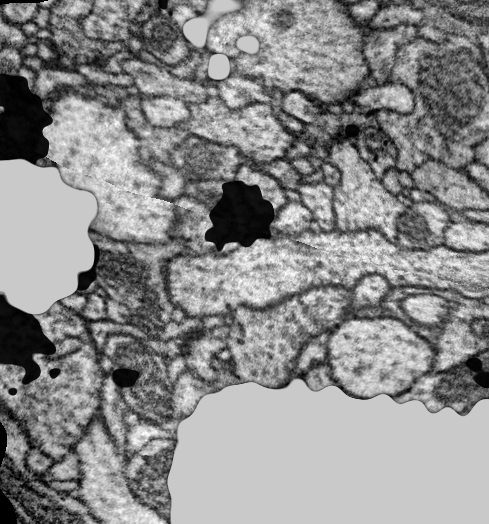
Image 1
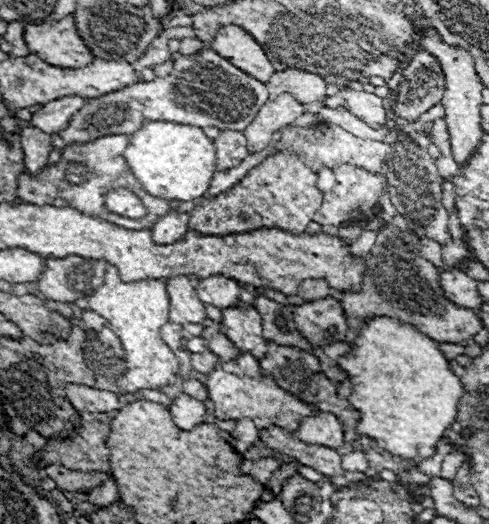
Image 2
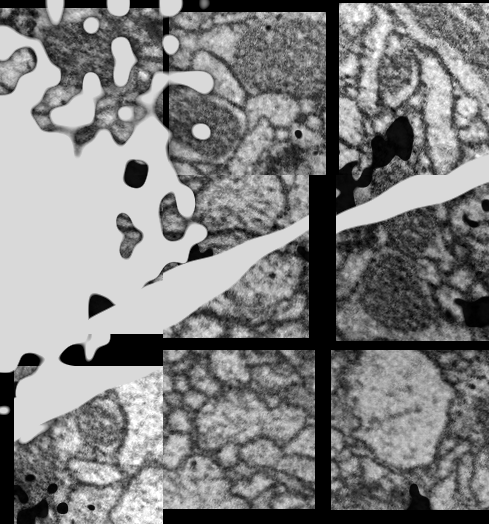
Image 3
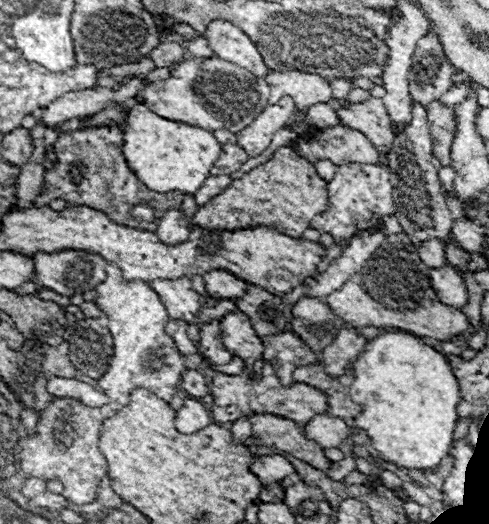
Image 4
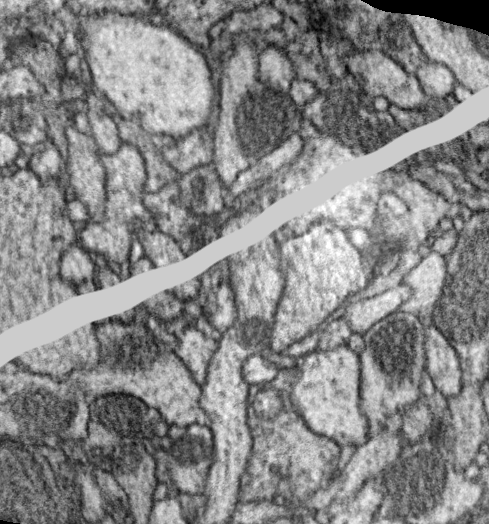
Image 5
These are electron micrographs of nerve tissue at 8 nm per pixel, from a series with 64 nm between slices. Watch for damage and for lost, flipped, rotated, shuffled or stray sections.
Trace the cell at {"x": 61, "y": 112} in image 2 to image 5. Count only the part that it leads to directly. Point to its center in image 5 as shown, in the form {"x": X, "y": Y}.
{"x": 377, "y": 452}

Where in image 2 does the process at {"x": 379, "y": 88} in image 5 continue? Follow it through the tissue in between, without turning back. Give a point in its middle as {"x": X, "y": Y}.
{"x": 462, "y": 101}

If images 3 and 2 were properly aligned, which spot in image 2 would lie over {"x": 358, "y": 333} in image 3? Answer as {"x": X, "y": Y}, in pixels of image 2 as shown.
{"x": 360, "y": 314}

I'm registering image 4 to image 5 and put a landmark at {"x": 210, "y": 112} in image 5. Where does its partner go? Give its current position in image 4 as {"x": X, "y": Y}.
{"x": 390, "y": 336}

